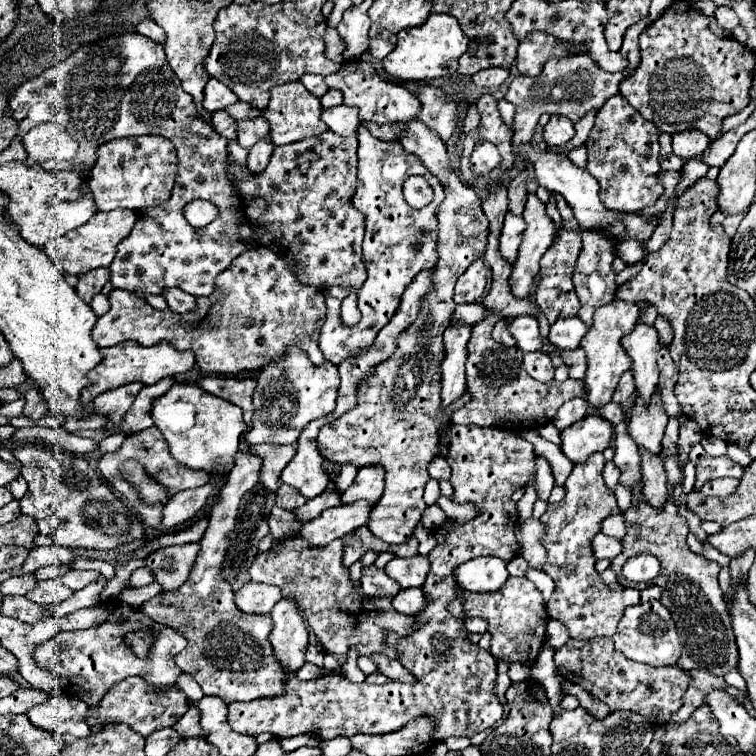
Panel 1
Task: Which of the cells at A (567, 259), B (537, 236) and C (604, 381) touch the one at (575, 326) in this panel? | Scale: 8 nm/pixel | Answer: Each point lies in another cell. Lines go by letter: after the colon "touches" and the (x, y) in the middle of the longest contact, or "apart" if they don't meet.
A: touches (563, 316)
B: apart
C: touches (583, 337)

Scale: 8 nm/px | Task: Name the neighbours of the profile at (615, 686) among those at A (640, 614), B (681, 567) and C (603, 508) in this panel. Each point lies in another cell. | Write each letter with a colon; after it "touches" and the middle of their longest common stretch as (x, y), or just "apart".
A: touches (637, 661)
B: touches (682, 667)
C: touches (591, 638)

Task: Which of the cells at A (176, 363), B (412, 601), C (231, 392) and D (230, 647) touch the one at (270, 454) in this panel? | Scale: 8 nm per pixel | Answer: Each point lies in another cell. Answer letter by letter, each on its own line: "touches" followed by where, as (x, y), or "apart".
A: apart
B: apart
C: apart
D: touches (260, 463)

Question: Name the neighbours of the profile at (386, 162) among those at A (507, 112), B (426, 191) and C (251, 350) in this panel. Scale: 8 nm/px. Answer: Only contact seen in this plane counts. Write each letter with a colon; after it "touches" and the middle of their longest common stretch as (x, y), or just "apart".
A: apart
B: touches (429, 185)
C: touches (322, 325)

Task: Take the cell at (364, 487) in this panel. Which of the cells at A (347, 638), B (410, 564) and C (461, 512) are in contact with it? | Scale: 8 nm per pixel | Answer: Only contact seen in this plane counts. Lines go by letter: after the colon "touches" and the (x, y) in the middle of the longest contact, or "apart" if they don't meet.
A: apart
B: apart
C: apart

